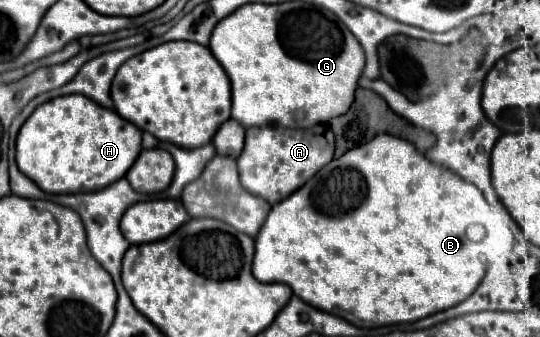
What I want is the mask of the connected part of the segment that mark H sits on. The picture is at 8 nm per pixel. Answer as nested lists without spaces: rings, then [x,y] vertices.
[[[83,94],[59,96],[41,104],[21,126],[17,136],[17,166],[19,170],[31,178],[43,192],[53,194],[71,194],[71,192],[93,192],[99,188],[107,188],[115,180],[123,178],[127,170],[133,166],[141,152],[141,130],[123,120],[115,110],[103,108],[89,100]]]

